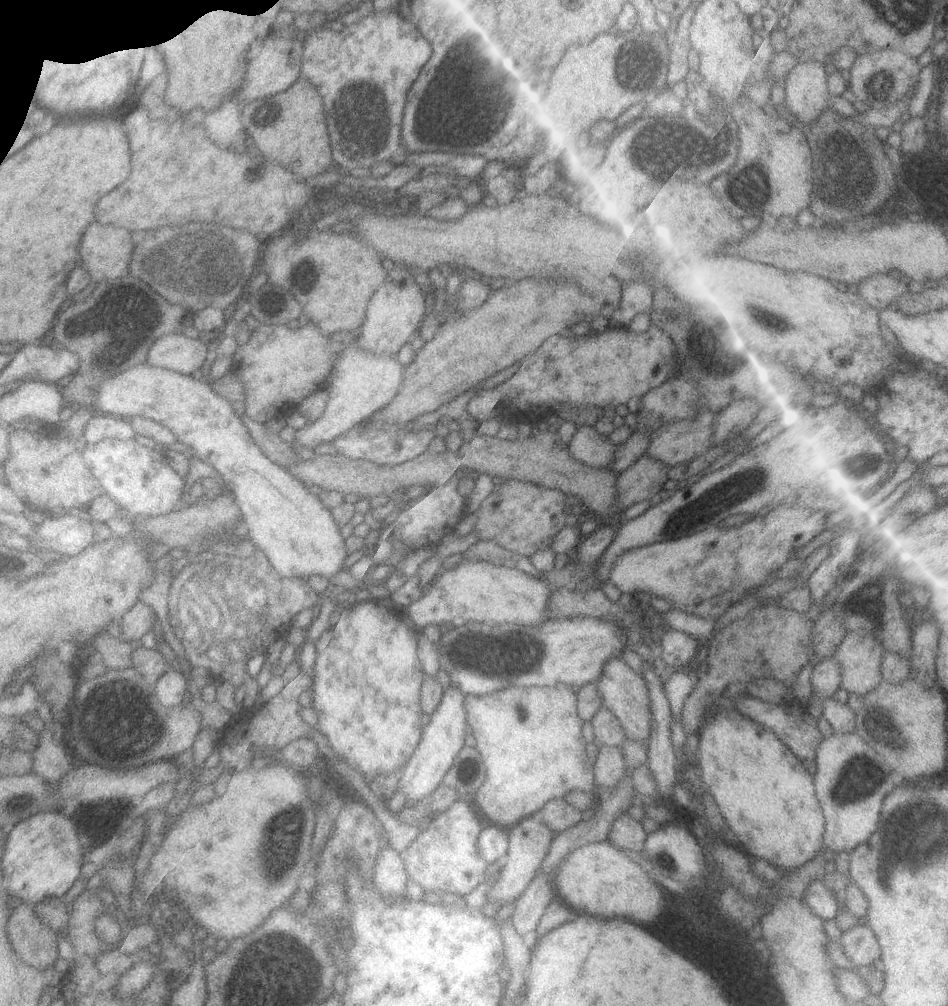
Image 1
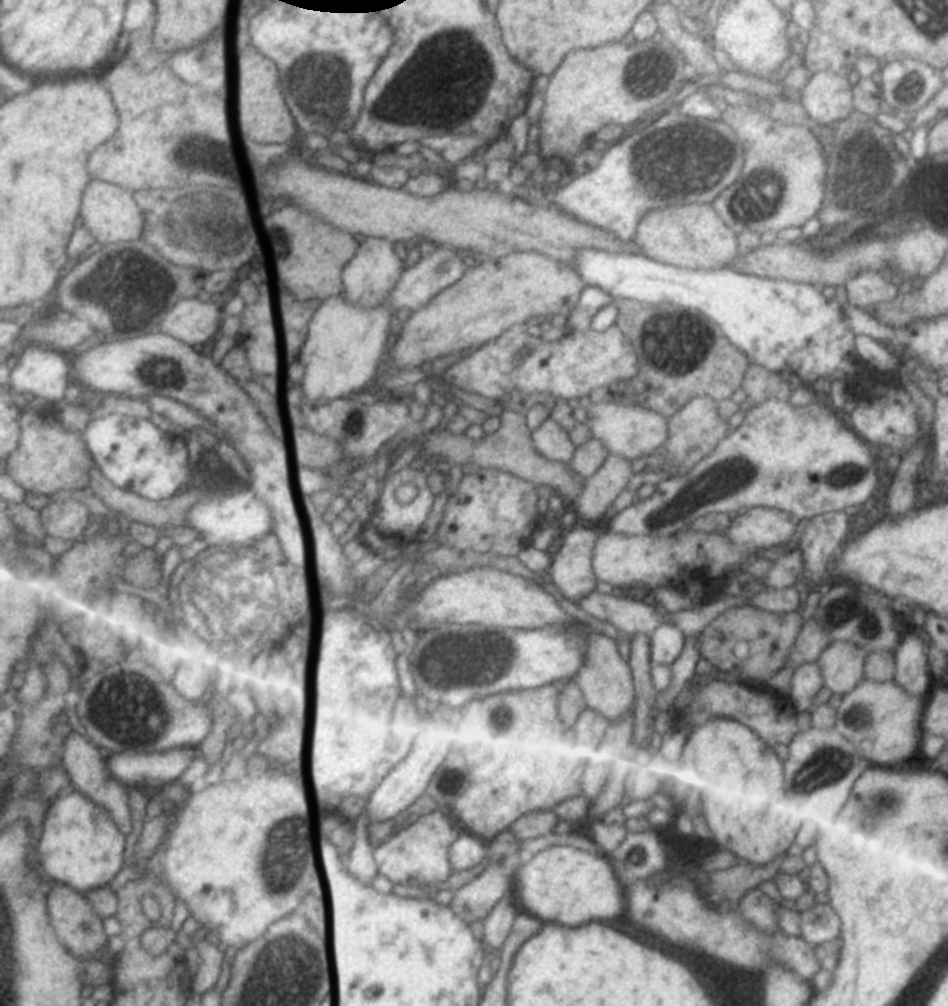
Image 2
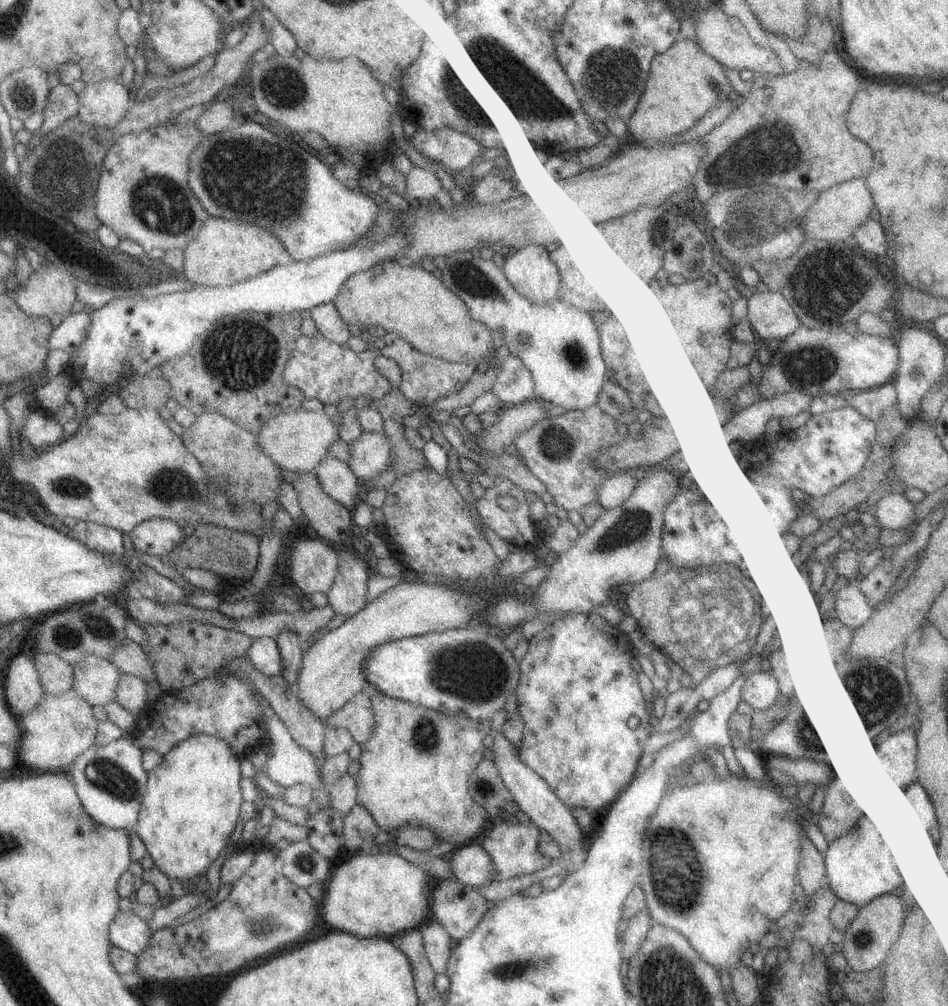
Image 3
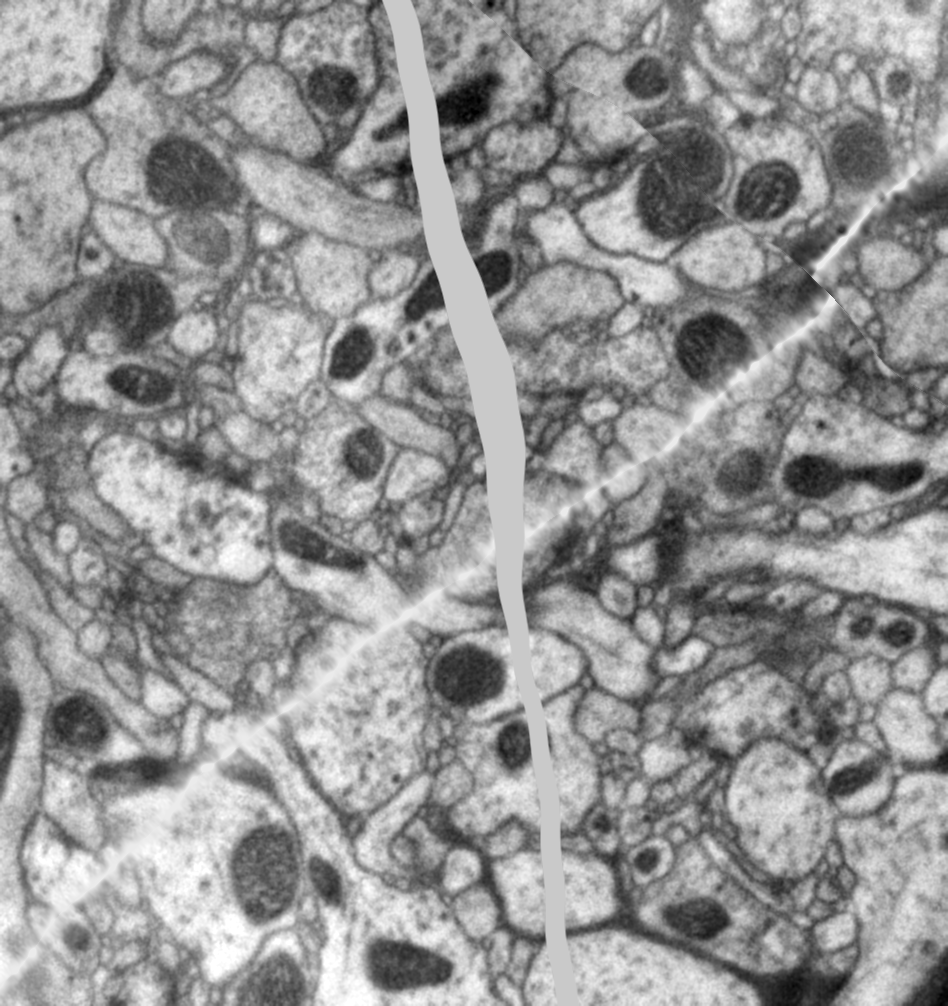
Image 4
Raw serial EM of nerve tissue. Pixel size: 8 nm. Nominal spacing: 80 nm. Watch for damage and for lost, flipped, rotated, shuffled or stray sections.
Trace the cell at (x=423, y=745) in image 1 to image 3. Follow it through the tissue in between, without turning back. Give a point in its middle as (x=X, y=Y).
(x=552, y=815)

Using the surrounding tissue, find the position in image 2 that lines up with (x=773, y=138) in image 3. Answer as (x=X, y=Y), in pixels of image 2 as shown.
(x=193, y=140)

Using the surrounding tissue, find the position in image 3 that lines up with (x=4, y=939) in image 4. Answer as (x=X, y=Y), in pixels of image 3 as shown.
(x=928, y=932)

